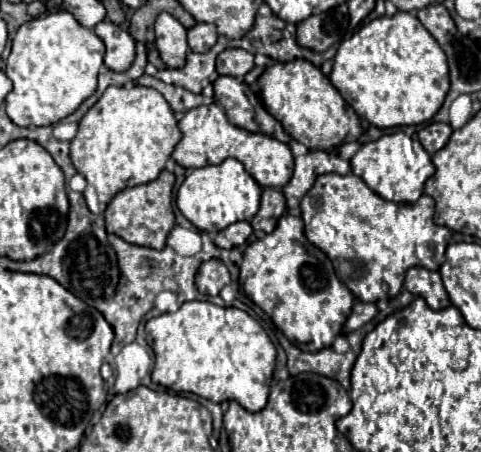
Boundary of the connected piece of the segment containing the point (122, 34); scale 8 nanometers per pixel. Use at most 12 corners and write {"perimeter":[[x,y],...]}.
{"perimeter":[[103,20],[95,34],[107,46],[105,66],[125,72],[135,60],[135,40]]}

